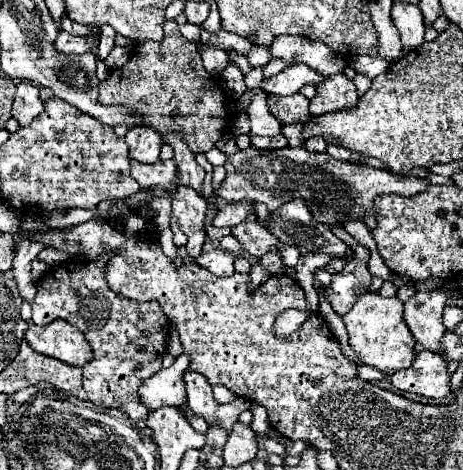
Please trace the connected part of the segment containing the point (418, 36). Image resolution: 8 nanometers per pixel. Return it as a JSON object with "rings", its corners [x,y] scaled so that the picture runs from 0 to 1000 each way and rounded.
{"rings":[[[853,4],[844,17],[844,43],[857,55],[870,89],[870,115],[883,115],[888,106],[905,102],[918,85],[918,51],[914,51],[914,30],[905,13],[896,9],[875,9],[875,4]]]}

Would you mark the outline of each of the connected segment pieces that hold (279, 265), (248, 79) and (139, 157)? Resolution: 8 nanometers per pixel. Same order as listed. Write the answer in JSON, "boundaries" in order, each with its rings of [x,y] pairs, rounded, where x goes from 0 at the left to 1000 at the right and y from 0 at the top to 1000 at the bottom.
{"boundaries":[[[[590,536],[590,545],[585,540],[572,540],[568,545],[568,553],[559,553],[564,557],[564,566],[572,566],[585,583],[611,583],[607,574],[611,574],[611,557],[607,557],[607,549]]],[[[546,145],[538,157],[529,157],[529,179],[538,191],[546,187],[564,187],[572,174],[572,162],[568,162],[568,149],[564,145]]],[[[292,268],[274,281],[270,302],[279,311],[279,336],[283,340],[309,345],[309,349],[330,349],[343,340],[348,289],[330,272]]]]}

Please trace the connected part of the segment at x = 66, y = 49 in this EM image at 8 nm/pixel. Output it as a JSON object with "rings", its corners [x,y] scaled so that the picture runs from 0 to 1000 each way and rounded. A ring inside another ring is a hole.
{"rings":[[[127,68],[119,81],[119,106],[136,115],[184,115],[210,106],[210,85],[201,81],[171,81],[149,68]]]}

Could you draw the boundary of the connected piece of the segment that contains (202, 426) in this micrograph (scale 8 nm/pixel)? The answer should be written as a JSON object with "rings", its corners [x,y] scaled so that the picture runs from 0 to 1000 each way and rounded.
{"rings":[[[391,864],[391,872],[395,872],[395,881],[404,881],[404,889],[408,889],[413,906],[417,906],[425,919],[434,919],[434,923],[443,923],[443,919],[447,919],[451,902],[447,902],[438,889],[430,889],[425,881],[413,881],[413,872],[408,872],[404,864]]]}

